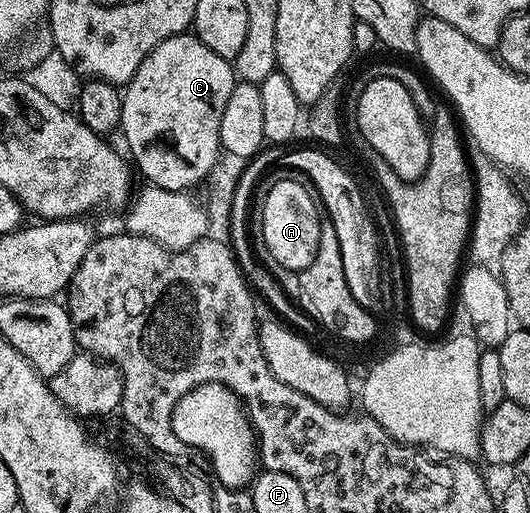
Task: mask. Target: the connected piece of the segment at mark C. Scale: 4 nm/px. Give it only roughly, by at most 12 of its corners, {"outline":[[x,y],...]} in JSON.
{"outline":[[190,32],[122,90],[134,168],[171,192],[221,154],[232,62]]}

